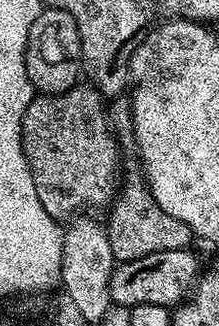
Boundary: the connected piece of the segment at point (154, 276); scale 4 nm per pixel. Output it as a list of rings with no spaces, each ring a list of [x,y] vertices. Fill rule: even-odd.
[[[191,248],[178,251],[158,251],[142,259],[122,261],[110,275],[110,295],[114,305],[141,305],[152,303],[175,307],[191,294],[201,276],[200,261],[192,254]]]

